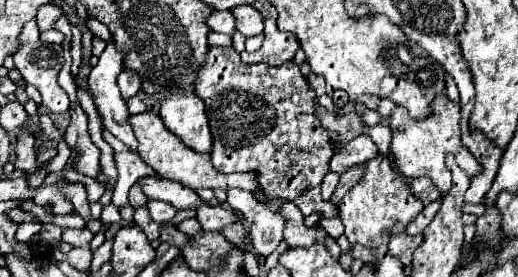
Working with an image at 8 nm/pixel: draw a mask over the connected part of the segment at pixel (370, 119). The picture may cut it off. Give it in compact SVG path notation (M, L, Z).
M355 103L355 111L361 115L361 121L363 121L365 125L373 125L373 123L377 123L377 121L381 119L377 111L369 111L369 109L365 109L361 103Z

